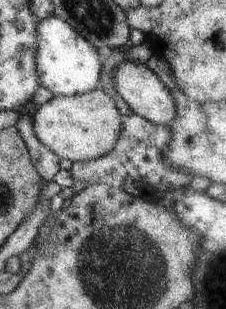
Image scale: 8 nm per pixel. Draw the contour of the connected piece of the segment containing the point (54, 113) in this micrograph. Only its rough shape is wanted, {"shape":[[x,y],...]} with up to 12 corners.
{"shape":[[100,86],[31,109],[36,139],[83,162],[118,141],[114,99]]}

